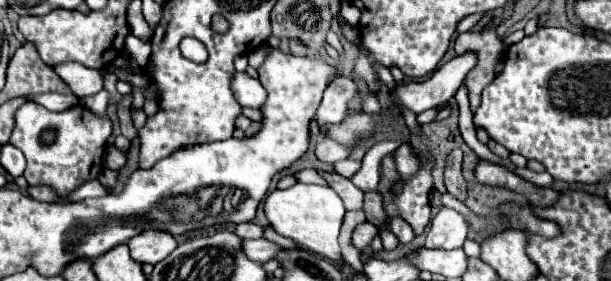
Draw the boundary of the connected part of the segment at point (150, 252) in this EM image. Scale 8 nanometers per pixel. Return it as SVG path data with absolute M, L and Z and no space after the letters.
M146 230L128 242L130 256L140 264L158 264L178 246L176 238L162 230Z

